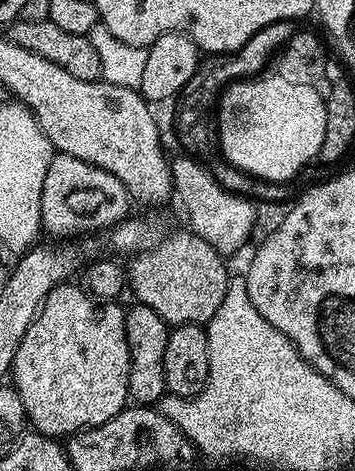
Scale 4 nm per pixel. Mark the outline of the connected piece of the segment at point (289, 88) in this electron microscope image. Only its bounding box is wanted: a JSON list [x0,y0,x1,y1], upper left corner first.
[216,75,327,182]

